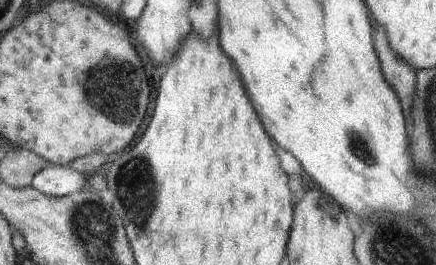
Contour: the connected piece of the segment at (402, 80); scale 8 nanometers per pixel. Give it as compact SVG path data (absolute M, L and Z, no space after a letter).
M374 25L374 48L380 58L380 68L384 72L384 78L388 80L396 96L400 98L402 110L406 120L410 120L410 106L416 92L416 79L414 70L409 64L406 64L393 50L389 47L388 37L381 26Z

